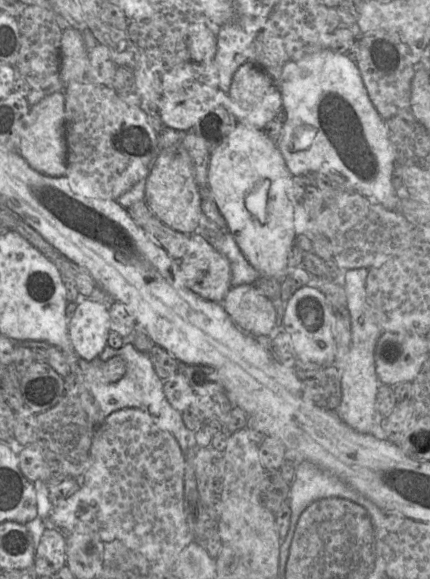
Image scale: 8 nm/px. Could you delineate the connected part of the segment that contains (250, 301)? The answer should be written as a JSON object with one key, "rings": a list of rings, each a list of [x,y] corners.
{"rings":[[[255,285],[232,286],[222,301],[232,321],[254,336],[270,336],[278,326],[274,304]]]}

